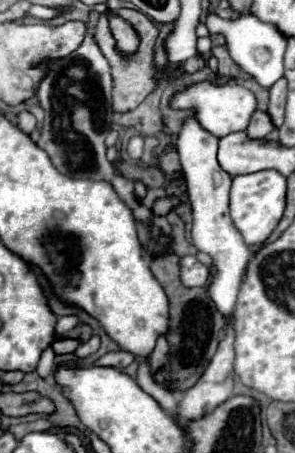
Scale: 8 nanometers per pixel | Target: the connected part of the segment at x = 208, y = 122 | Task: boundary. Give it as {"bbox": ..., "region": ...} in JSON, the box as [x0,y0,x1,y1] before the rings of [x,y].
{"bbox":[170,81,256,137],"region":[[[194,81],[184,89],[172,93],[170,107],[176,111],[190,111],[202,129],[220,137],[234,131],[244,131],[248,127],[248,119],[256,111],[256,97],[252,91],[240,85],[216,85],[212,81]]]}

